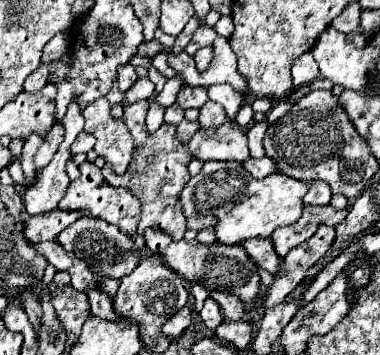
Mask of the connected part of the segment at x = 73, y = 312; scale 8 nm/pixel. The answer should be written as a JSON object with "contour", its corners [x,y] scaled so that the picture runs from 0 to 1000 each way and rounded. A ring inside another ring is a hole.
{"contour":[[[147,769],[132,797],[132,854],[147,870],[147,887],[179,944],[205,955],[221,904],[237,893],[237,854],[226,825],[205,825],[184,803],[179,769]]]}

